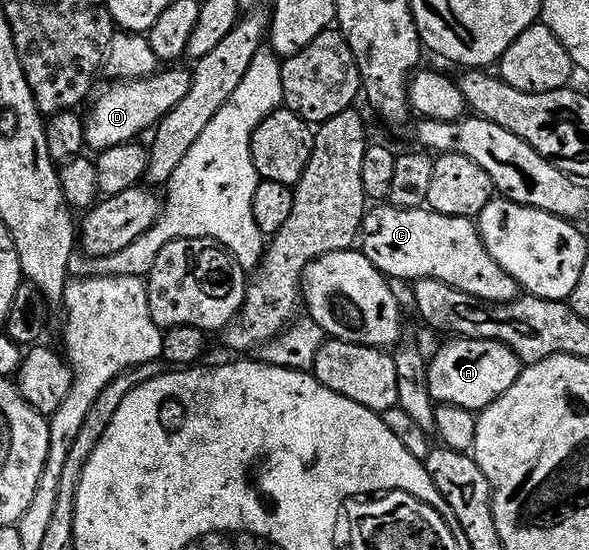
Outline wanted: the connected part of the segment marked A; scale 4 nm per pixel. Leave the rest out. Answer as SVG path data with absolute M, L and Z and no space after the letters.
M456 338L445 342L448 343L427 367L430 396L437 403L479 412L498 400L498 396L502 396L506 388L514 384L518 363L505 342L495 342L493 338Z

